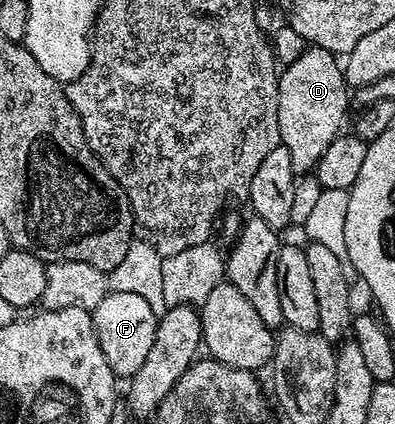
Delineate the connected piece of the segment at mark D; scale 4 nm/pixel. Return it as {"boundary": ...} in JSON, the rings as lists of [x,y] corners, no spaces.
{"boundary":[[[308,46],[295,61],[279,71],[279,142],[289,149],[289,161],[293,161],[295,172],[314,172],[321,153],[325,153],[325,149],[329,149],[329,145],[344,130],[347,99],[349,103],[349,86],[344,79],[344,68],[330,51]]]}

